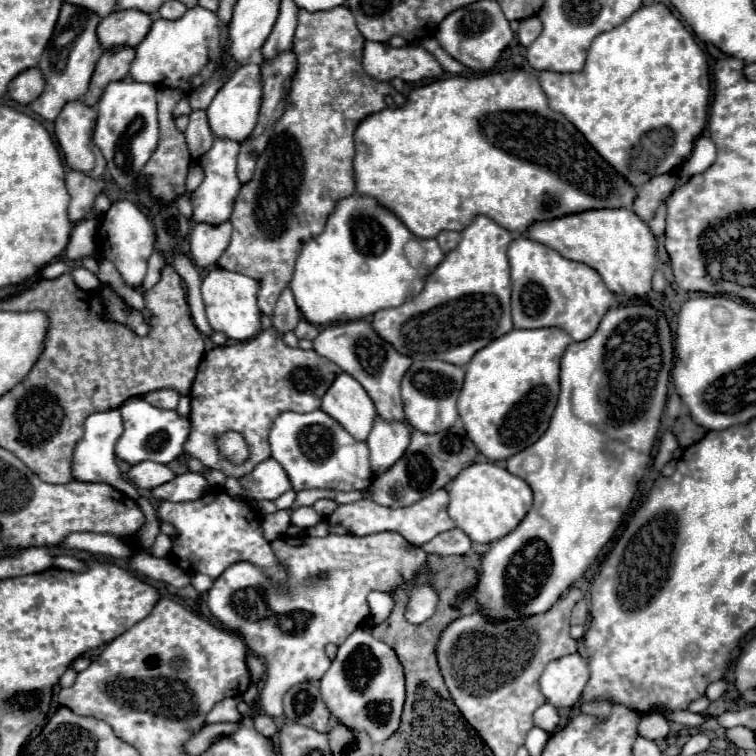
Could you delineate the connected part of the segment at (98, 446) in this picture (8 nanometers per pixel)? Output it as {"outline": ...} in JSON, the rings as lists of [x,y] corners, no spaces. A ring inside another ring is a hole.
{"outline":[[[109,410],[103,414],[91,414],[84,424],[83,438],[77,442],[75,450],[73,450],[73,458],[71,458],[71,474],[75,480],[79,482],[105,482],[109,486],[113,486],[115,490],[123,492],[125,496],[137,500],[139,492],[133,484],[125,482],[125,478],[121,476],[117,462],[115,462],[115,442],[119,438],[119,434],[123,434],[123,422],[121,422],[121,414],[119,410]]]}

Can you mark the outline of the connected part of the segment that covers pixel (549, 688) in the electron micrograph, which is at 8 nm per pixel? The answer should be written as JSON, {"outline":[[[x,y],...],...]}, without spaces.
{"outline":[[[569,654],[547,664],[539,678],[539,690],[555,708],[573,708],[589,680],[587,660],[581,654]]]}

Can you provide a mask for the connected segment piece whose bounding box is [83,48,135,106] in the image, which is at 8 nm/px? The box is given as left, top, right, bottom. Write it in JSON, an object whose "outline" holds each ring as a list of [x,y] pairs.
{"outline":[[[123,48],[123,50],[107,50],[101,54],[93,78],[91,78],[91,86],[87,90],[87,94],[83,96],[83,102],[87,106],[95,106],[101,98],[103,88],[111,82],[111,80],[123,80],[129,72],[129,64],[135,58],[135,50],[133,48]]]}

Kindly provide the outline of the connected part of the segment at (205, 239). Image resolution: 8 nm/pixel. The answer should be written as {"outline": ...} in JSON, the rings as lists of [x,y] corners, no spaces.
{"outline":[[[223,222],[223,226],[199,224],[193,228],[189,236],[189,256],[197,268],[205,270],[217,264],[221,254],[227,250],[229,242],[231,242],[229,222]]]}

